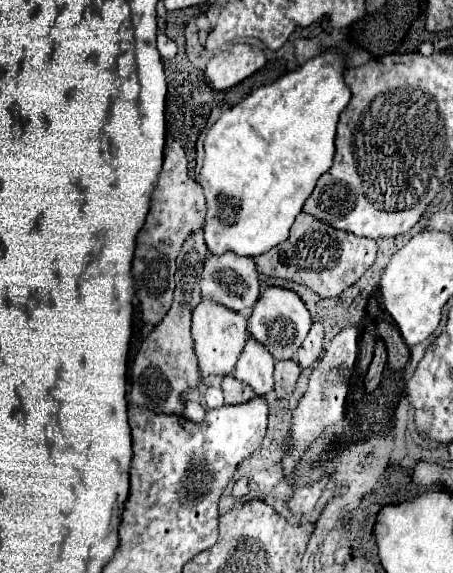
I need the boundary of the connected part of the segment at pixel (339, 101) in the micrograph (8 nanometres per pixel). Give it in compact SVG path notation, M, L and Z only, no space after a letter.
M325 48L297 70L251 92L243 102L225 110L211 126L205 136L205 162L199 174L199 184L203 186L207 200L207 222L203 234L211 254L233 250L239 256L259 256L287 240L295 216L303 210L321 174L333 164L339 114L351 102L351 90L345 84L345 70L347 56L339 48Z

